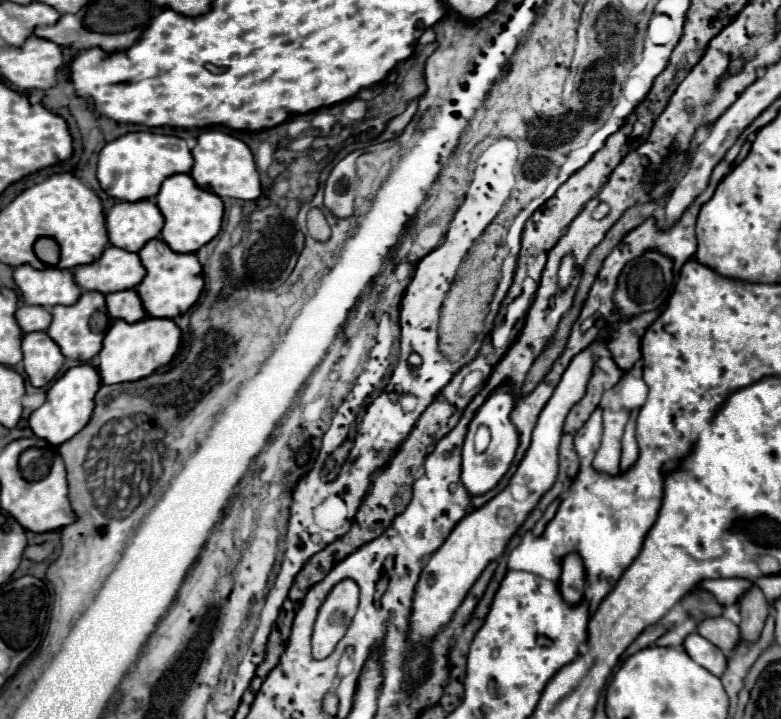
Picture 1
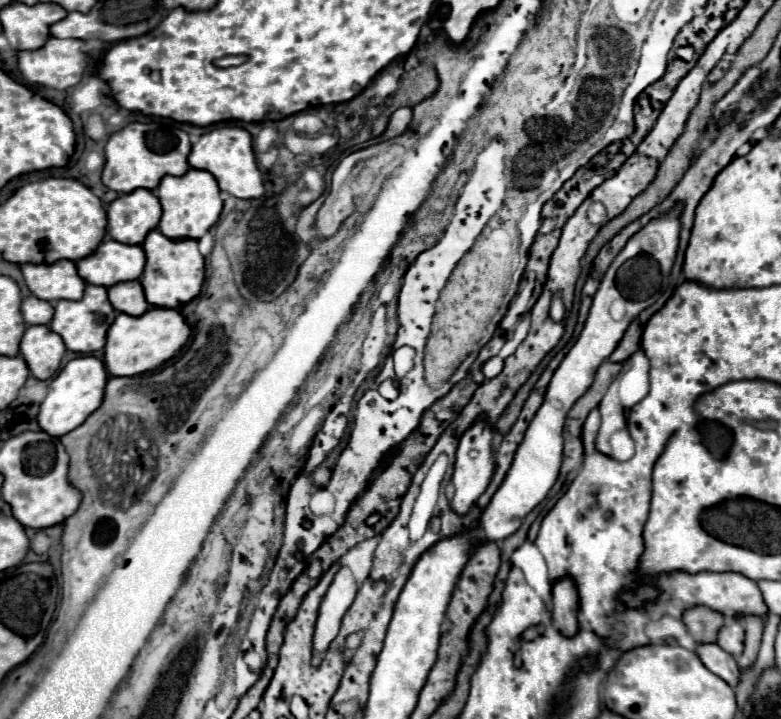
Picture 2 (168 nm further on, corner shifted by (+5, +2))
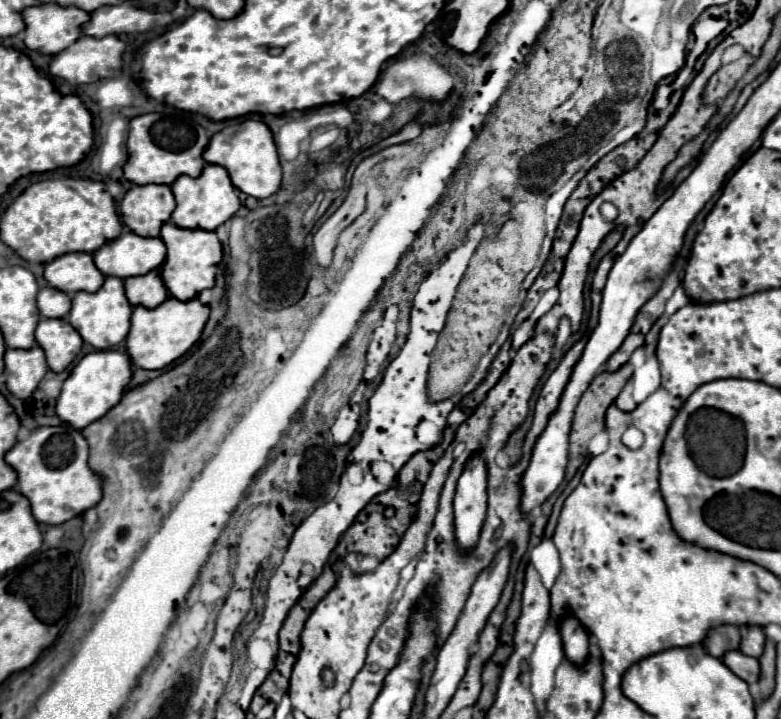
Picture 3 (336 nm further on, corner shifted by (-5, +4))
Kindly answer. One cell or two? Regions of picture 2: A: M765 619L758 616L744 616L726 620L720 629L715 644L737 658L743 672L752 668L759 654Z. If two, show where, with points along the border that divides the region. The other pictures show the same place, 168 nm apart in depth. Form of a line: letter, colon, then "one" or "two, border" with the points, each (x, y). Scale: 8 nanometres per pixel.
A: two, border (739, 619), (743, 627), (744, 639), (743, 649), (737, 658)

